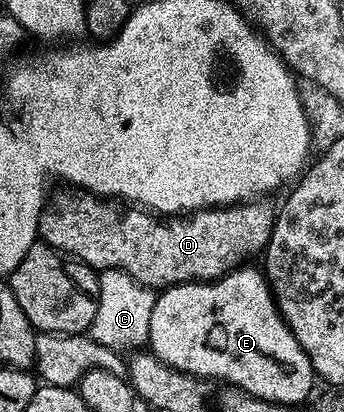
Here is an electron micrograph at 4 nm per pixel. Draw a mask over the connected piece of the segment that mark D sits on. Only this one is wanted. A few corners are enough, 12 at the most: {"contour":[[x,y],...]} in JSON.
{"contour":[[60,196],[38,236],[147,288],[219,280],[267,249],[261,198],[161,218]]}

